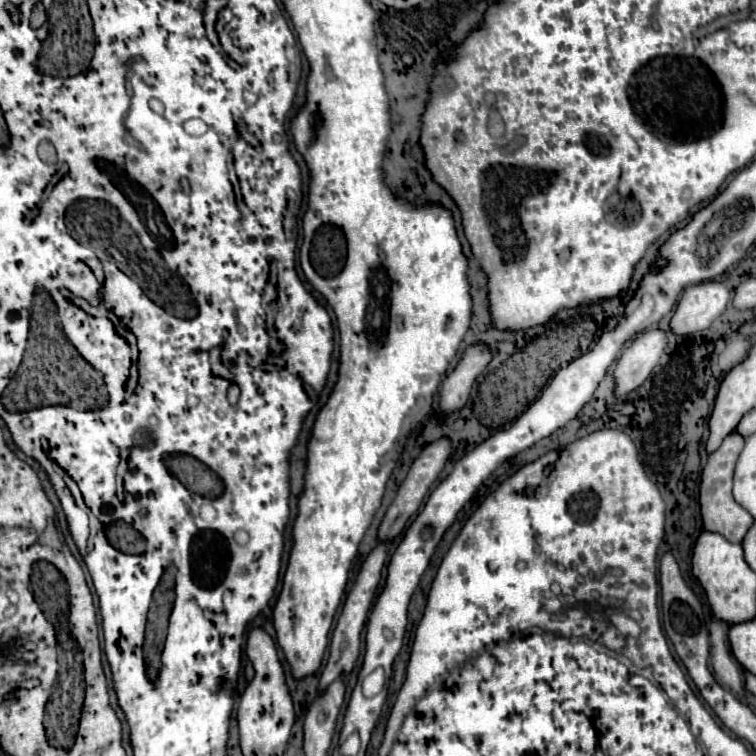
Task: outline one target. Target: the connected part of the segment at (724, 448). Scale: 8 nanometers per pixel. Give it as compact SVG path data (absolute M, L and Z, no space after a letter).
M730 433L722 445L708 457L708 463L702 469L702 481L700 481L700 511L702 511L702 521L704 529L712 533L720 533L724 539L730 543L740 543L754 523L754 517L740 507L734 497L732 497L732 475L734 475L734 465L744 447L744 437L740 433Z

